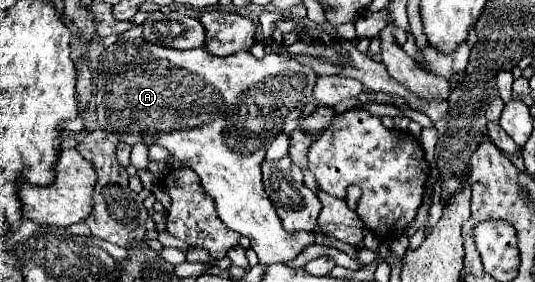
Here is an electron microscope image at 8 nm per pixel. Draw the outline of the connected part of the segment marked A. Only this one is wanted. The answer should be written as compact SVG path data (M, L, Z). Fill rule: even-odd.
M142 38L120 40L108 46L100 54L96 114L98 114L98 124L108 132L112 132L120 142L126 142L130 146L142 140L146 144L156 142L168 148L174 158L186 160L188 168L192 168L202 178L204 190L216 200L216 210L220 220L230 230L236 230L238 234L250 238L252 250L256 252L258 260L262 264L274 264L274 262L286 264L294 260L308 244L314 244L314 234L284 232L282 222L264 192L260 164L266 156L266 146L278 134L278 124L284 124L286 120L296 120L302 114L304 106L314 102L312 90L316 78L318 76L314 70L310 70L310 66L302 66L292 56L266 54L264 58L254 58L250 52L242 52L218 58L202 48L170 50L166 46L144 42ZM180 120L202 120L202 124L186 128L186 124L180 124ZM150 128L178 128L178 130L170 130L164 134L154 132L150 136Z

